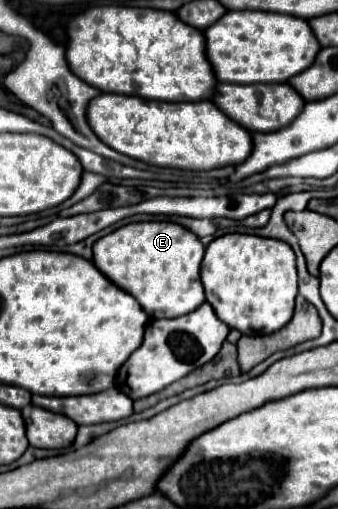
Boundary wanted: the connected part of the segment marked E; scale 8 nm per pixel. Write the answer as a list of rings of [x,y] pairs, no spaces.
[[[131,222],[93,244],[95,266],[135,296],[149,318],[177,318],[205,302],[199,276],[205,246],[199,236],[175,222]]]

